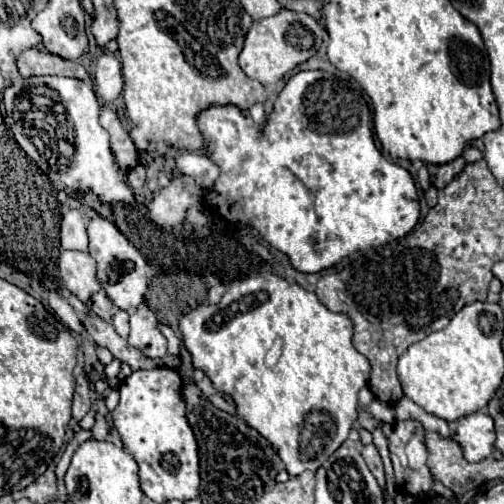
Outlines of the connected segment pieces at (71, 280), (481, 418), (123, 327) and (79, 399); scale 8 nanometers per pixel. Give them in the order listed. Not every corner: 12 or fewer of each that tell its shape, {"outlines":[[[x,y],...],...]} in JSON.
{"outlines":[[[61,251],[59,273],[83,303],[101,289],[89,253]],[[485,413],[457,421],[453,441],[469,463],[495,447],[495,423]],[[117,309],[113,317],[119,335],[129,333],[129,313]],[[77,377],[73,419],[81,421],[91,409],[91,387]]]}

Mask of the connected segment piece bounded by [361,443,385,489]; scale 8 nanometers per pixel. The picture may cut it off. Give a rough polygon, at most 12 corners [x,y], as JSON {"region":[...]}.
{"region":[[365,445],[361,455],[385,489],[383,461],[375,445]]}

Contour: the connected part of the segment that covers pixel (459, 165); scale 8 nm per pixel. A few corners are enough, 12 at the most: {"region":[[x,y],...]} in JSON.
{"region":[[457,157],[445,165],[427,165],[435,187],[447,185],[465,159]]}

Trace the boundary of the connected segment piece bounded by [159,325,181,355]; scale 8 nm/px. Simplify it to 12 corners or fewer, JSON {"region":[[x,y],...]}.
{"region":[[161,325],[169,353],[179,355],[181,341],[171,327]]}

